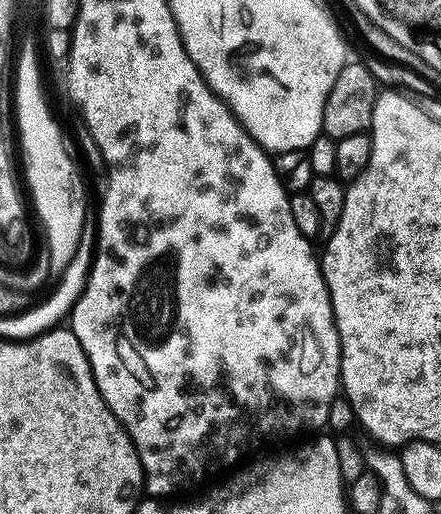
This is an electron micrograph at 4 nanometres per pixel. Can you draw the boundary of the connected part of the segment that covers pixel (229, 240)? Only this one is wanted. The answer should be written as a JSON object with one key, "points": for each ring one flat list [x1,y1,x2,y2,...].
{"points":[[71,29,71,32,72,43,67,58,69,95,81,110,81,119,94,145,101,150,102,161,110,167,105,196,101,199,101,212,97,215,95,254,89,269,89,280,72,308,71,329,75,337,79,337,79,345,83,345,83,353,87,353,87,361,103,401,111,413,115,413,139,453,139,461,145,470,144,494,165,497,161,495,185,491,224,467,232,468,240,464,248,451,255,450,268,439,296,440,320,432,328,424,331,401,338,399,341,387,339,333,335,329,333,306,321,275,321,264,315,251,313,255,314,244,303,237,295,226,289,195,275,173,272,158,242,129,241,122,230,113,228,105,205,84,199,69,191,57,187,57,183,41,175,39,173,33,173,45,165,49,165,59,143,59,135,49,115,51,115,65,113,59,109,59,107,73,107,59,99,59,99,41,95,43,93,39,83,39,93,35,85,35,81,29]]}

